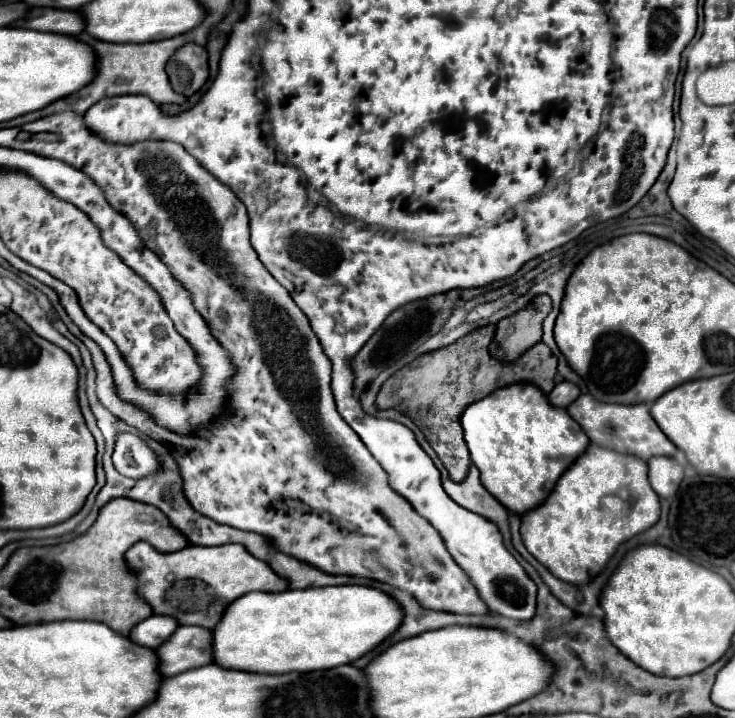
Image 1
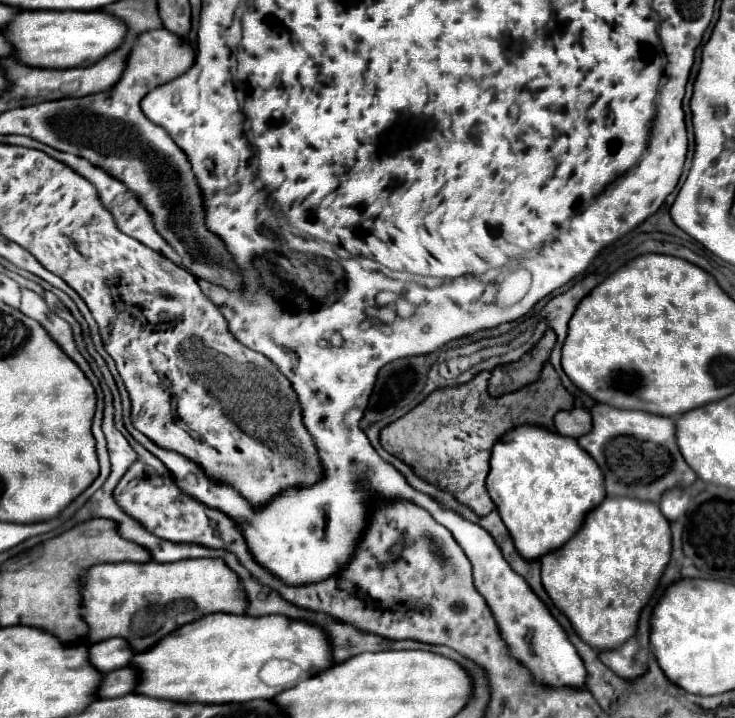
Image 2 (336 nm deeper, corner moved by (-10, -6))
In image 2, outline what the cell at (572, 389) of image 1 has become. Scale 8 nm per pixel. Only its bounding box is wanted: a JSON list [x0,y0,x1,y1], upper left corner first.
[554,408,592,438]

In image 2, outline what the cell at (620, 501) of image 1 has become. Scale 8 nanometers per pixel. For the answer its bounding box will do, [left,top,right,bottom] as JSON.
[540,498,670,652]

